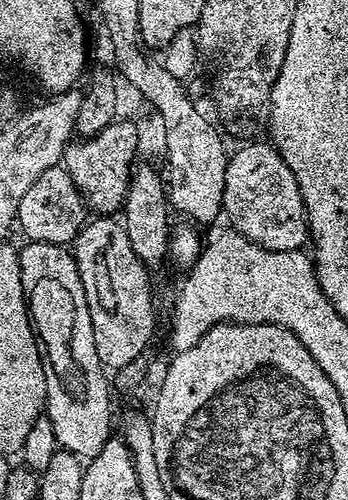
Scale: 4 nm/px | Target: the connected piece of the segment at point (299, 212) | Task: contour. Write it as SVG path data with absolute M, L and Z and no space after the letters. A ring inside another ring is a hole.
M270 142L247 143L230 152L225 169L222 214L249 241L270 251L298 251L308 242L307 210L293 169Z

